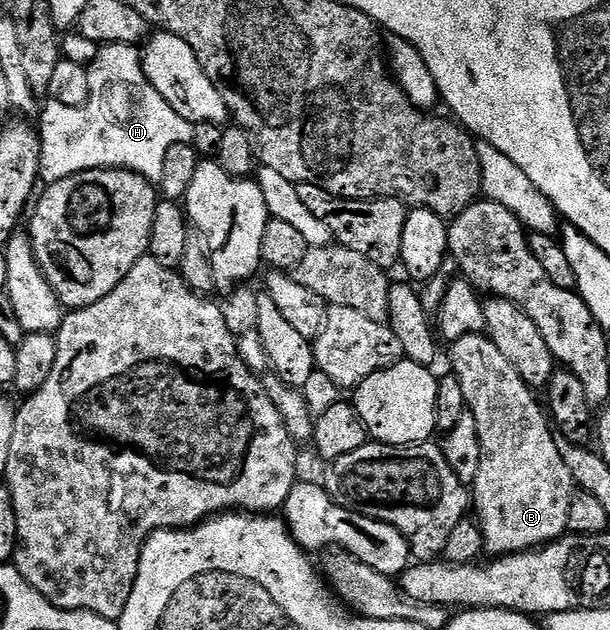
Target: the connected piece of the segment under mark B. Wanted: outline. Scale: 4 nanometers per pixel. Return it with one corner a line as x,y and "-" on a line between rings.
486,334
450,341
449,348
450,371
461,382
467,411
473,414
481,438
481,466
473,485
473,512
476,512
478,526
483,531
484,549
498,558
550,544
567,532
569,502
577,491
577,485
569,474
569,466
565,466
565,458
561,458
561,450
555,441
556,433
544,405
535,401
536,393
523,381
521,374
513,370
505,354
497,350

